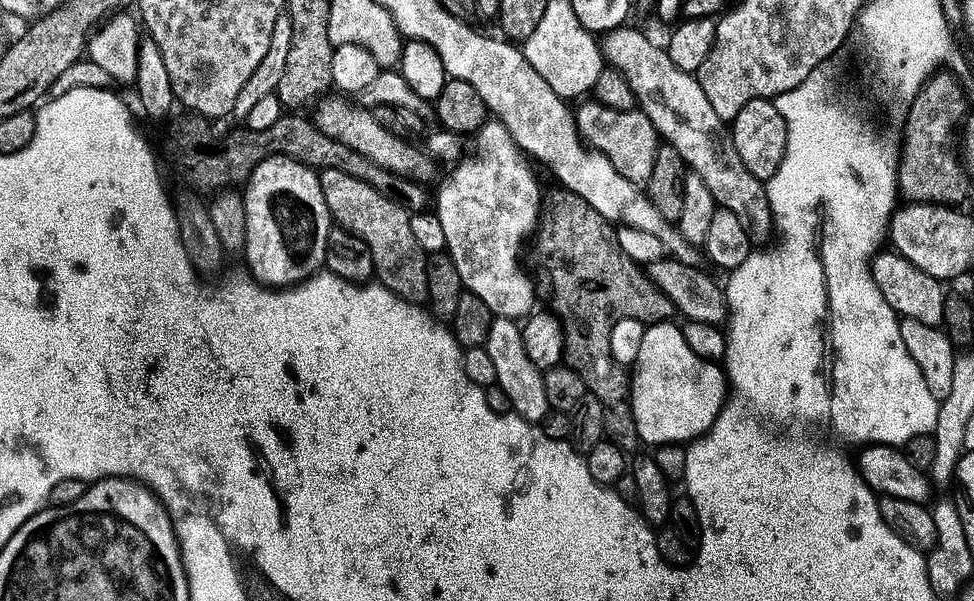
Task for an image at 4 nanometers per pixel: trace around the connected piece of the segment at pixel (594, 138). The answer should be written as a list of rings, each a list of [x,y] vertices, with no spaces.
[[[591,102],[576,112],[577,130],[583,141],[593,149],[603,153],[614,164],[618,173],[639,188],[647,187],[653,177],[654,162],[662,146],[662,141],[654,130],[650,118],[639,108],[630,111],[610,109],[597,102]]]

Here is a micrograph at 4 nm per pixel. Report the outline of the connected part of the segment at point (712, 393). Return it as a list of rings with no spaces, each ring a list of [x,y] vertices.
[[[679,323],[653,324],[646,327],[638,360],[630,376],[630,399],[641,445],[652,444],[653,449],[661,448],[664,444],[688,446],[711,432],[714,422],[730,399],[730,385],[719,363],[703,360],[690,350],[690,345],[684,337],[683,327]]]

